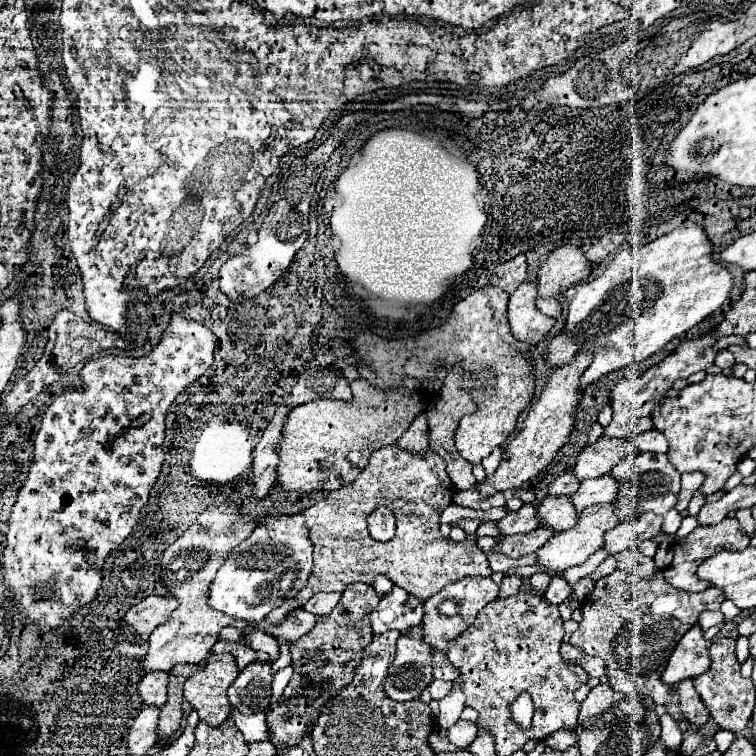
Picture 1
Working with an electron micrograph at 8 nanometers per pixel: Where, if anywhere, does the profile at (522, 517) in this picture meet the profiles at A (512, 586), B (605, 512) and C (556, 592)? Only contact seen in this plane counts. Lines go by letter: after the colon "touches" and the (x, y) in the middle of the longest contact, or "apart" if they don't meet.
A: apart
B: apart
C: apart

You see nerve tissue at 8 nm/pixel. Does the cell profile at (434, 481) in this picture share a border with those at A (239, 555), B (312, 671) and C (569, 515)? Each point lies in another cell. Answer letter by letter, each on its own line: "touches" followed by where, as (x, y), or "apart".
A: touches (309, 573)
B: touches (355, 582)
C: apart

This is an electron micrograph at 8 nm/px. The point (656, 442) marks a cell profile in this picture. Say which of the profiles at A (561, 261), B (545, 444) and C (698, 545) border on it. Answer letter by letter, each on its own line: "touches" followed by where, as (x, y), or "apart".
A: apart
B: apart
C: apart

